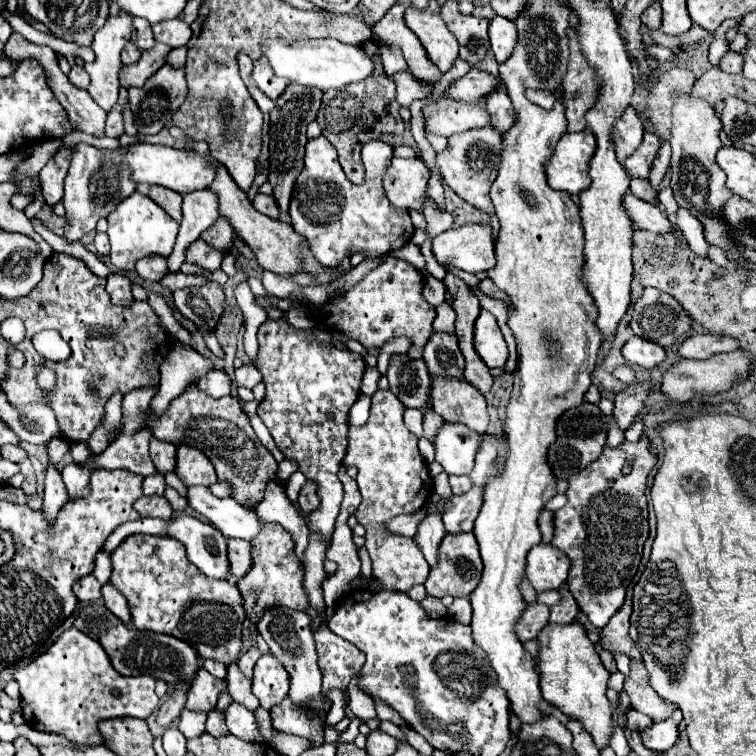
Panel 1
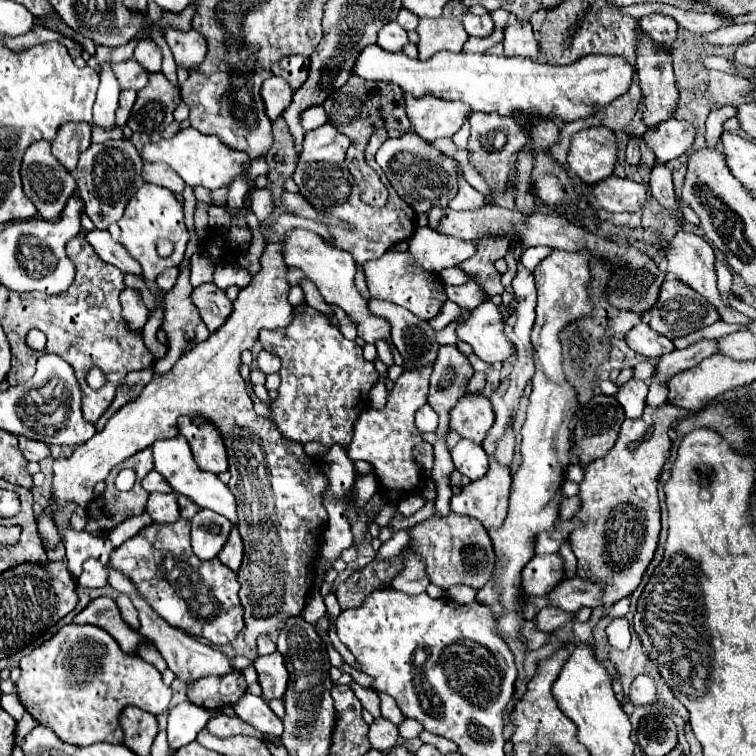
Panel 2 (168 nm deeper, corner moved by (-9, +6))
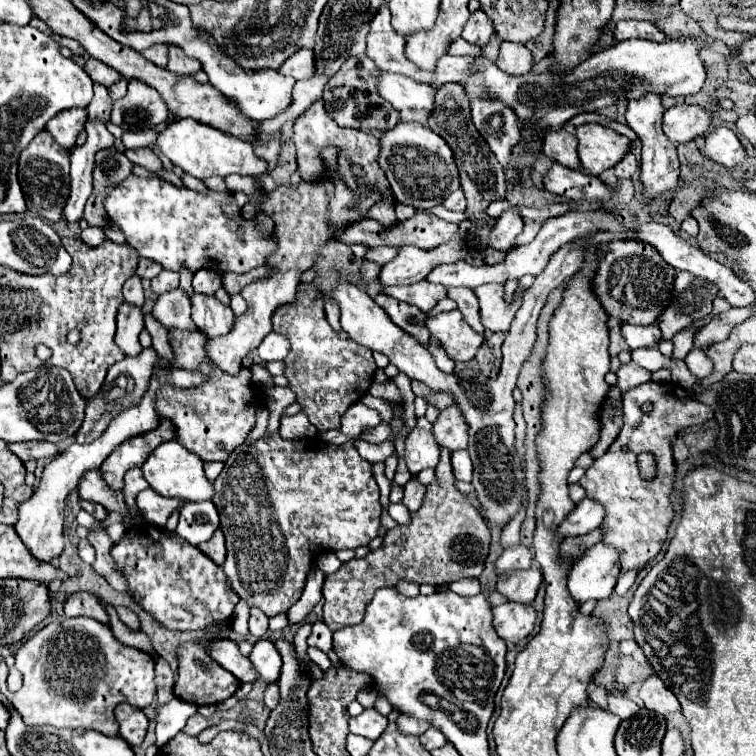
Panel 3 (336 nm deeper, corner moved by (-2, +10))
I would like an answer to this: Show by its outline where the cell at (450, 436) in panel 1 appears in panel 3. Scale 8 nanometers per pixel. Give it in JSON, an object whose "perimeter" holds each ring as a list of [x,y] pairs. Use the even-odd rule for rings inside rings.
{"perimeter":[[[466,450],[452,452],[452,468],[454,468],[456,480],[462,480],[462,482],[472,480],[472,462],[470,462],[470,456]]]}

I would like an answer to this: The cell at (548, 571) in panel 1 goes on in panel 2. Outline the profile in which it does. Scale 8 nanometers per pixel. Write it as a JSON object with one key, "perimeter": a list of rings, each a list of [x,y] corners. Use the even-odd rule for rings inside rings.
{"perimeter":[[[537,554],[527,562],[521,574],[521,588],[525,590],[525,596],[543,596],[563,580],[563,574],[565,560],[561,554]]]}

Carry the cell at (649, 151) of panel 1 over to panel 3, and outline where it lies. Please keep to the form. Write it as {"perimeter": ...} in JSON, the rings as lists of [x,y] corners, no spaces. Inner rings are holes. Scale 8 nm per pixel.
{"perimeter":[[[676,104],[664,112],[664,134],[674,142],[690,142],[708,132],[712,114],[698,104]]]}

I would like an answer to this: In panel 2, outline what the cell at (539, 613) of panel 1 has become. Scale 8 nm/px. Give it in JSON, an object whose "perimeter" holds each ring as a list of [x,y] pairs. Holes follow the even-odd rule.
{"perimeter":[[[581,578],[563,580],[551,592],[547,592],[545,598],[549,606],[555,606],[567,612],[577,612],[581,606],[595,608],[597,606],[597,586]]]}

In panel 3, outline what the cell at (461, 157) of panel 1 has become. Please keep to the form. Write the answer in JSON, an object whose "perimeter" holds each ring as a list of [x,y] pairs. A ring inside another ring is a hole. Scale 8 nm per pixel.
{"perimeter":[[[474,98],[472,120],[488,146],[494,150],[498,162],[508,170],[510,154],[516,142],[520,142],[518,116],[502,100]]]}

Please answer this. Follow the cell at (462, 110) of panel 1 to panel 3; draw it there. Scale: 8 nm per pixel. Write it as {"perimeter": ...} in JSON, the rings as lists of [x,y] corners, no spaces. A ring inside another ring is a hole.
{"perimeter":[[[380,72],[376,80],[378,94],[398,110],[402,122],[428,122],[430,110],[434,108],[432,86],[392,72]]]}

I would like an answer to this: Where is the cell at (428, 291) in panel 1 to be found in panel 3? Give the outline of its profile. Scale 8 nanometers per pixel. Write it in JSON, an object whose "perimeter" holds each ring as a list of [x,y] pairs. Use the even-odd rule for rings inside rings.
{"perimeter":[[[448,288],[448,296],[458,304],[458,310],[462,312],[464,320],[478,332],[484,334],[484,326],[480,322],[480,308],[478,308],[478,298],[472,290],[466,288]]]}

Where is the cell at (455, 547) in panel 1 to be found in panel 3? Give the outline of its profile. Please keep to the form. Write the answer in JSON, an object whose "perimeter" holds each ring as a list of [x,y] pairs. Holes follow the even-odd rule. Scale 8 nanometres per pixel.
{"perimeter":[[[442,448],[440,464],[436,466],[436,480],[426,486],[426,496],[416,514],[412,514],[412,522],[406,526],[396,526],[388,534],[384,534],[384,544],[378,550],[372,550],[366,558],[354,558],[348,560],[336,570],[334,574],[326,576],[322,586],[324,596],[324,622],[330,630],[340,630],[346,626],[354,626],[364,618],[364,608],[368,606],[370,598],[378,588],[384,586],[396,586],[398,582],[416,582],[416,584],[446,584],[456,582],[462,578],[478,578],[484,570],[484,560],[488,556],[490,546],[490,528],[486,526],[484,518],[476,510],[476,506],[470,502],[472,498],[460,494],[454,486],[454,474],[450,466],[450,452]]]}

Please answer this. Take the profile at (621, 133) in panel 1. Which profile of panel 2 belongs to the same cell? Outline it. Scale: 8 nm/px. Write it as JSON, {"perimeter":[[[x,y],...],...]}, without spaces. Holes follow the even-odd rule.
{"perimeter":[[[633,136],[629,142],[627,142],[627,162],[637,166],[641,160],[641,148],[639,148],[639,136]]]}

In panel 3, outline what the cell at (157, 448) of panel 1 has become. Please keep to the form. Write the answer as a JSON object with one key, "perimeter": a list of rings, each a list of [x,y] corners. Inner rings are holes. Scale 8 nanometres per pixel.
{"perimeter":[[[170,440],[170,442],[164,442],[162,446],[158,446],[148,456],[148,460],[142,464],[142,472],[144,472],[144,478],[150,484],[150,488],[162,496],[178,496],[188,502],[200,502],[200,500],[212,498],[212,484],[204,476],[202,460],[194,452],[190,452],[182,444],[178,444],[176,440]]]}

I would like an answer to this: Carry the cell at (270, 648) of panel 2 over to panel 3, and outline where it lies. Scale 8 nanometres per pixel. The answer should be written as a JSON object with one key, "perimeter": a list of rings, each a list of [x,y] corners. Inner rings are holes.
{"perimeter":[[[250,608],[250,634],[260,640],[268,632],[268,616],[260,608]]]}

